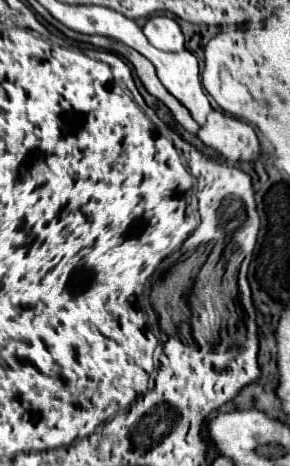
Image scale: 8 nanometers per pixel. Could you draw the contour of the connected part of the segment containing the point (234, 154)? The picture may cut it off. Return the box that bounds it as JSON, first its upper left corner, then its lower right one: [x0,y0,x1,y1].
[198,112,260,162]

